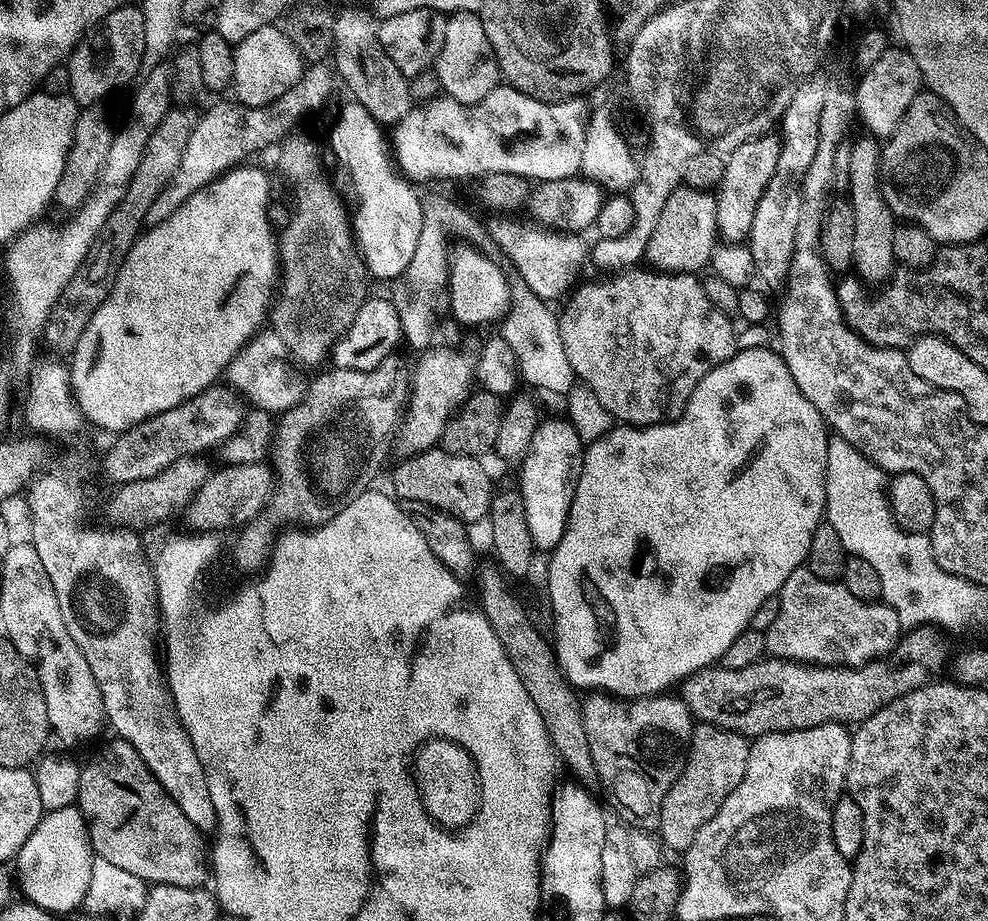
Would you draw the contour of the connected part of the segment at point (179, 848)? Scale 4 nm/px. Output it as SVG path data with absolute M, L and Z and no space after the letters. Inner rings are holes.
M112 738L112 741L110 741L109 744L106 745L105 748L102 749L101 752L98 753L97 756L94 757L93 760L89 762L88 765L84 764L83 767L81 767L81 769L80 769L80 794L79 794L78 807L80 809L81 814L84 815L85 822L88 826L89 840L92 843L92 849L95 852L95 855L97 857L99 857L99 859L105 860L106 862L111 862L112 865L118 866L122 870L128 871L130 874L134 874L134 878L138 878L139 880L145 881L149 885L152 885L152 886L157 885L157 884L169 884L170 886L178 886L178 887L186 887L186 888L204 888L205 885L207 885L209 883L209 880L210 880L210 856L209 856L209 853L206 851L206 846L205 846L205 850L204 850L205 837L194 826L194 822L190 822L190 818L186 818L186 814L182 814L182 810L178 810L178 806L174 802L174 798L170 798L170 794L168 793L168 791L166 791L166 789L163 788L158 783L158 781L154 778L154 774L146 766L146 762L138 754L138 750L130 743L129 740L121 740L119 738ZM180 871L184 871L184 872L189 871L188 876L180 877L180 876L175 876L175 874L172 873L172 872L180 872Z

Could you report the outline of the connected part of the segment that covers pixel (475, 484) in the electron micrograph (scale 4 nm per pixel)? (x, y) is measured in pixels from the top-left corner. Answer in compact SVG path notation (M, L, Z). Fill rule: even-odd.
M439 446L412 452L393 470L391 491L401 501L424 503L472 526L489 515L494 493L494 483L480 463L475 456L450 454Z

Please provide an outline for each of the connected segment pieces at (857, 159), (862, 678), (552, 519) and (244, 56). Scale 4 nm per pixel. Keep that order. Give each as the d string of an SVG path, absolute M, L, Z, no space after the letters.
M871 134L863 135L851 141L850 174L846 189L846 199L854 210L854 254L851 267L865 284L876 286L893 273L896 264L894 230L898 220L893 216L880 189L881 141Z
M921 624L918 628L909 628L897 640L896 645L886 656L879 656L877 660L872 660L868 664L861 664L858 668L845 668L834 664L806 664L799 660L778 660L775 658L765 658L757 662L754 666L746 666L742 670L730 670L723 666L713 666L711 668L703 668L698 670L694 675L689 676L683 681L682 699L686 702L686 706L692 711L693 717L699 723L713 724L719 728L725 728L731 732L737 732L749 738L765 736L767 732L797 732L798 730L806 730L814 726L822 726L823 724L831 724L839 722L845 726L858 726L866 718L870 718L874 714L878 714L878 710L882 710L890 702L894 702L898 698L902 698L906 694L910 694L914 690L924 687L926 684L933 683L937 679L936 676L944 667L949 667L950 657L953 655L952 644L948 641L949 633L944 628L935 624Z
M566 418L541 419L538 430L534 430L530 450L519 465L521 468L518 487L522 502L525 503L526 523L537 549L551 550L562 538L584 465L585 451L586 445L579 440L577 431Z
M271 24L243 38L234 50L235 70L232 94L236 102L251 108L265 108L297 84L304 69L304 59L282 28Z

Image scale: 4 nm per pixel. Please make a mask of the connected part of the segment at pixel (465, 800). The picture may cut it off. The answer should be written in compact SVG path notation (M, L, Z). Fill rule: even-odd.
M440 737L424 741L412 756L412 772L424 809L432 820L448 831L466 824L476 808L475 777L464 752Z

